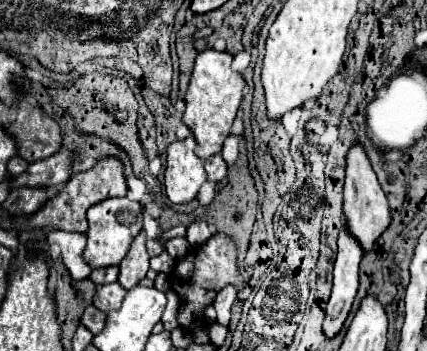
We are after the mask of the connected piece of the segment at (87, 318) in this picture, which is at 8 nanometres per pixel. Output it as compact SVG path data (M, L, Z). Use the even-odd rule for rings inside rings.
M88 305L88 307L84 309L82 317L80 317L80 323L86 325L86 329L90 329L90 331L96 335L96 333L102 331L102 327L104 327L104 319L106 319L106 313L102 313L102 311L98 311L96 307Z

